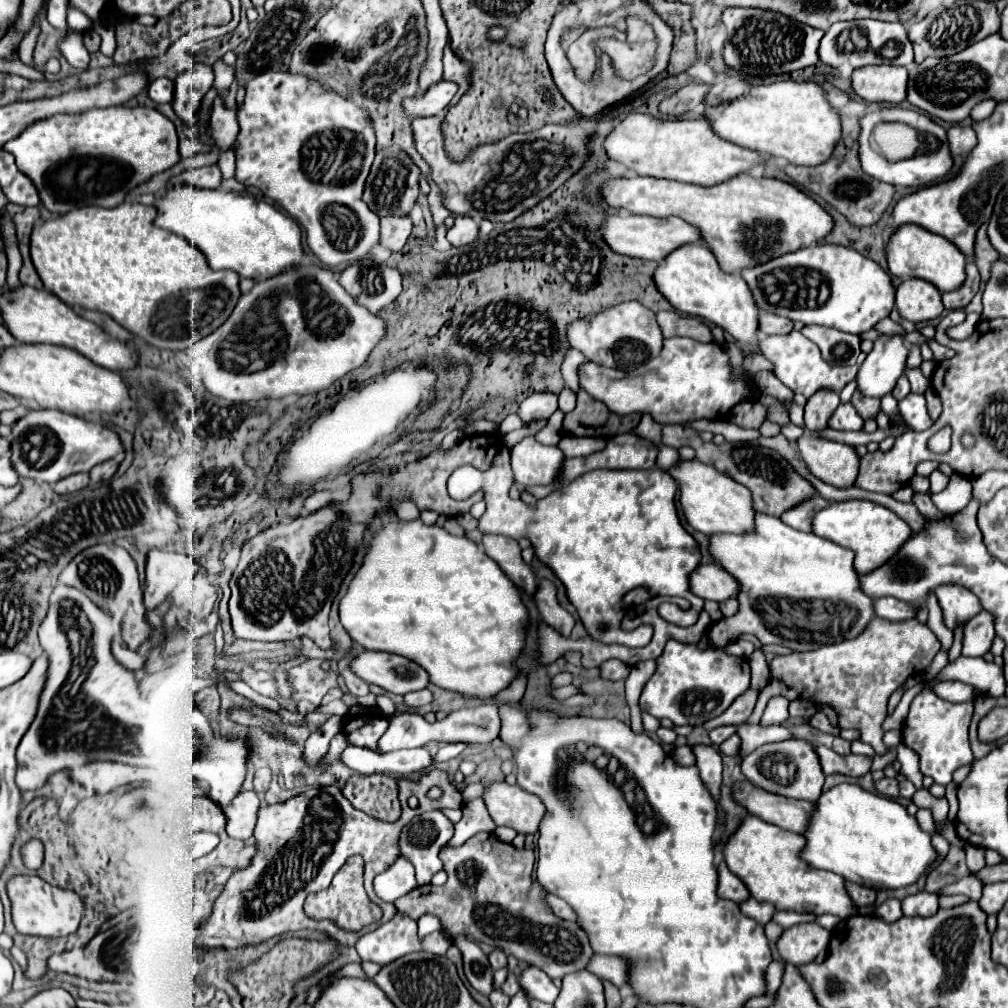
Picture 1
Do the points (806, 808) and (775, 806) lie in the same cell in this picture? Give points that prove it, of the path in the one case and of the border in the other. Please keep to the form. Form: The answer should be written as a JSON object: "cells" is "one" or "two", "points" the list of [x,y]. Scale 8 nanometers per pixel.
{"cells":"one","points":[[806,806]]}

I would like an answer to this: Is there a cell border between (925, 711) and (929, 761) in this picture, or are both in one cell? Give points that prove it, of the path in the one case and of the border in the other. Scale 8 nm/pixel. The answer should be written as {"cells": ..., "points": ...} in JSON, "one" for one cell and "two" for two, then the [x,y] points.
{"cells":"one","points":[[932,757]]}

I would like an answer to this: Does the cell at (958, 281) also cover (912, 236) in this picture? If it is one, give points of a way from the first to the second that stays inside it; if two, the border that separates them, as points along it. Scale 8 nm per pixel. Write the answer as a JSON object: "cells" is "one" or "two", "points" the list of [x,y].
{"cells":"one","points":[[946,277]]}

